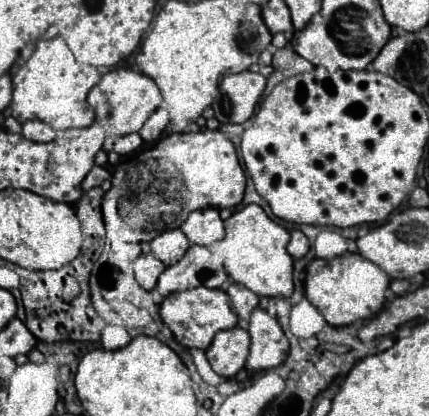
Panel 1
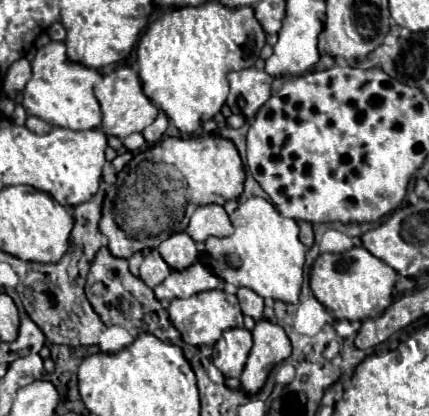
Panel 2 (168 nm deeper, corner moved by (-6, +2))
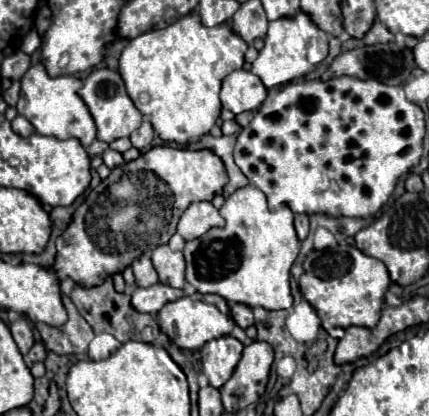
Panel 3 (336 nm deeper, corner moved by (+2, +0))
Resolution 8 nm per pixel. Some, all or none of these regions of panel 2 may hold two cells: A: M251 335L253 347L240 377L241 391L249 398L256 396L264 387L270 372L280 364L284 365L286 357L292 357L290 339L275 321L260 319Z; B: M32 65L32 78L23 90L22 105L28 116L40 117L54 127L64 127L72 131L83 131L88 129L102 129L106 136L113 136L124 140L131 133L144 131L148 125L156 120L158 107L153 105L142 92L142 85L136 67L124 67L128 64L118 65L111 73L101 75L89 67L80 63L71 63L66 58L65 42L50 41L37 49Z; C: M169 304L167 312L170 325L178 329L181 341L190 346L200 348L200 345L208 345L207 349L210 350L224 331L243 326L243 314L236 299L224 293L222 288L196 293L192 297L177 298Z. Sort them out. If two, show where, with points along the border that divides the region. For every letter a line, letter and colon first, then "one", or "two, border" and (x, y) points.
A: one
B: two, border (103, 75), (92, 87), (100, 107), (101, 122), (98, 125), (99, 127)
C: one

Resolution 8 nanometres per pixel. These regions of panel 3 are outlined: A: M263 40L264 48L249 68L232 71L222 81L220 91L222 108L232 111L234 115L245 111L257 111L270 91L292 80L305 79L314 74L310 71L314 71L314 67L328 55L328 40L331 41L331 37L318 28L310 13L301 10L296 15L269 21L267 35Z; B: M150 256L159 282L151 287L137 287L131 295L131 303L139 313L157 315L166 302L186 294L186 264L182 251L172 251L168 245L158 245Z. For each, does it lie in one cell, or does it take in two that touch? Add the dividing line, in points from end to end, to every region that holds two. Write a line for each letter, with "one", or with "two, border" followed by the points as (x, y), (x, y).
A: two, border (249, 67), (259, 79), (269, 91)
B: two, border (158, 282), (172, 286), (185, 289)

